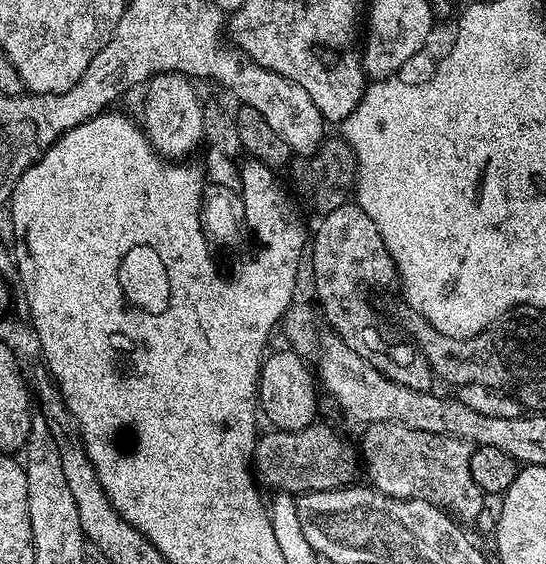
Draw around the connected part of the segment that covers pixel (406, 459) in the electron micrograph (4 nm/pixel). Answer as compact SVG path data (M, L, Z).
M374 422L367 427L364 439L358 442L358 450L368 461L368 478L372 489L381 490L391 498L423 498L433 506L443 508L453 519L461 523L472 522L484 510L486 495L474 484L474 476L470 476L470 456L473 447L461 438L444 438L440 434L431 434L421 430L411 430L396 422Z

